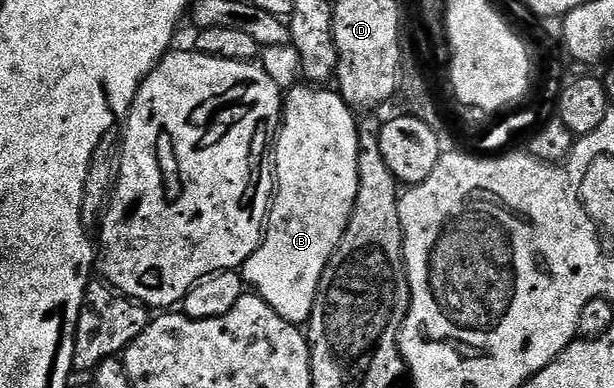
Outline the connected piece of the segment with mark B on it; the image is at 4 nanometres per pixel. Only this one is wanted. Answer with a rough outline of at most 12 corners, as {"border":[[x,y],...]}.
{"border":[[336,89],[283,98],[275,193],[243,278],[313,317],[359,192]]}

